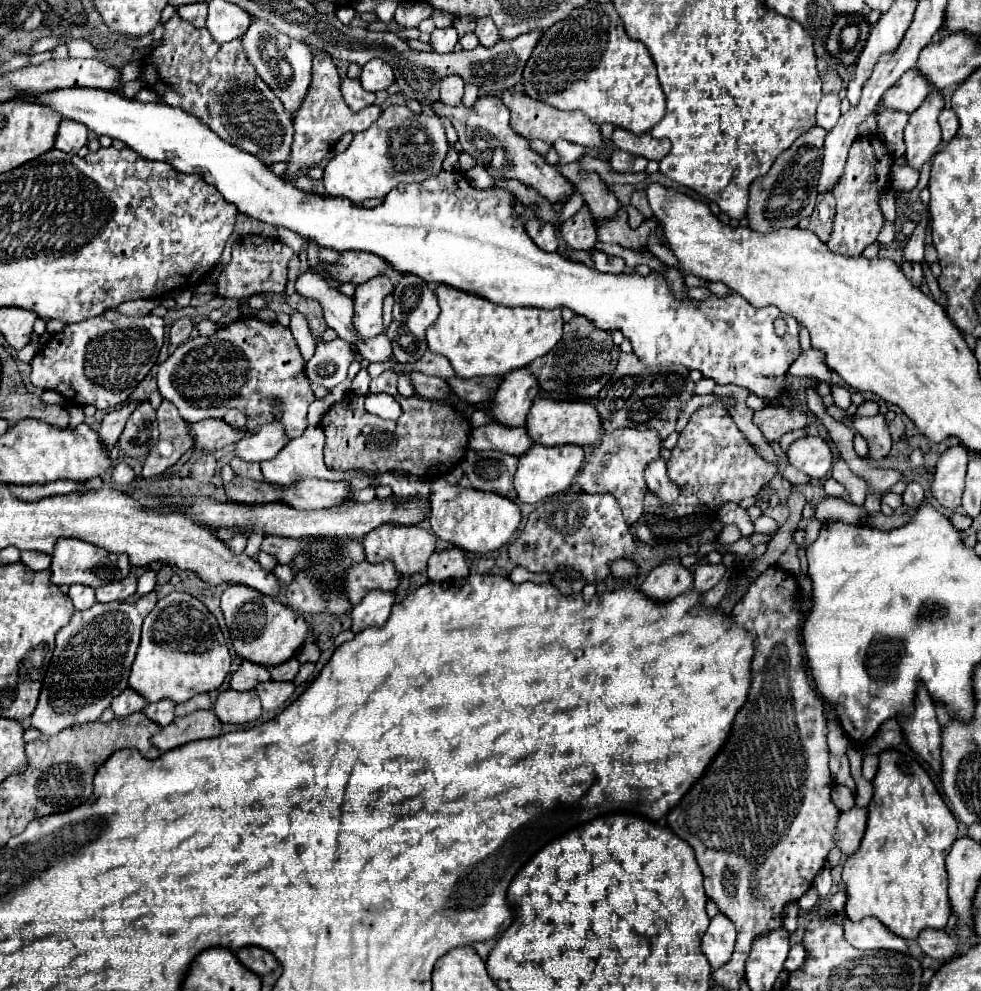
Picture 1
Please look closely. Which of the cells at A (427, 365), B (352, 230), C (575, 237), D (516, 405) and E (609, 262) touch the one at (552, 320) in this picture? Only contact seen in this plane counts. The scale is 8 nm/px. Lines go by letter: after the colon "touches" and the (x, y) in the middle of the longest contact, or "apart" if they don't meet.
A: touches (447, 359)
B: touches (496, 303)
C: apart
D: touches (513, 370)
E: apart

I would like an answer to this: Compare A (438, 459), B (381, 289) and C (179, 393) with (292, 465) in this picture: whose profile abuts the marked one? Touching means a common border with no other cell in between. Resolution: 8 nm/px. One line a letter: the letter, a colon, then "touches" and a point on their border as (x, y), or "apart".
A: touches (323, 450)
B: apart
C: touches (299, 435)

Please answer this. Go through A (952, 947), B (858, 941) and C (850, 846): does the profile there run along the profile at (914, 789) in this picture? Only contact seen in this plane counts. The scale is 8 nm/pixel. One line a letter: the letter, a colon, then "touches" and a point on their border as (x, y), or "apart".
A: touches (929, 928)
B: touches (880, 922)
C: touches (863, 834)

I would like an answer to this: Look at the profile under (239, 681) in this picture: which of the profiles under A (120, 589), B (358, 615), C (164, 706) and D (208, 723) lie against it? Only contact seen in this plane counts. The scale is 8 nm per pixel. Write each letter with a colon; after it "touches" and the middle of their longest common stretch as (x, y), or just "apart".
A: apart
B: apart
C: apart
D: apart

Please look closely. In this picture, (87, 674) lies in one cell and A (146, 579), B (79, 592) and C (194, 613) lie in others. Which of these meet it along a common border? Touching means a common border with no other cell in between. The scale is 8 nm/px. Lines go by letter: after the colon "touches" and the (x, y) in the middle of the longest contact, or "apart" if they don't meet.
A: touches (145, 594)
B: touches (85, 609)
C: touches (139, 643)

